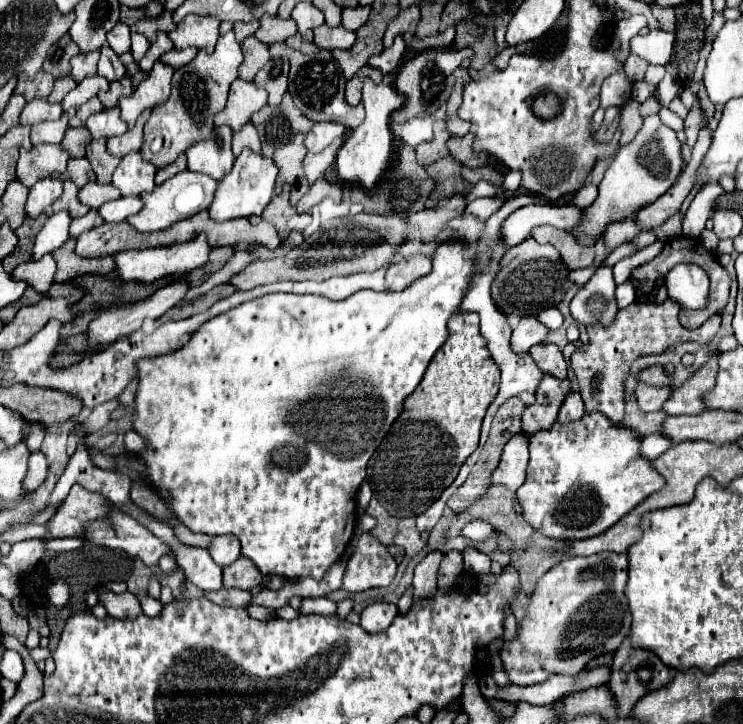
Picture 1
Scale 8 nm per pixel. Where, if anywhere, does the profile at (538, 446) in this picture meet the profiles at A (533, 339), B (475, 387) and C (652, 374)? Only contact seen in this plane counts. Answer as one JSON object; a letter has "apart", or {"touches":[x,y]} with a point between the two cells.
{"A":"apart","B":"apart","C":"apart"}

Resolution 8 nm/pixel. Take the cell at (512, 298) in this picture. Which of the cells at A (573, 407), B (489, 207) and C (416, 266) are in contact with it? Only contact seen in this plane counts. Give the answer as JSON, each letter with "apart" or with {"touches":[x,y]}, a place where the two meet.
{"A":"apart","B":"apart","C":"apart"}

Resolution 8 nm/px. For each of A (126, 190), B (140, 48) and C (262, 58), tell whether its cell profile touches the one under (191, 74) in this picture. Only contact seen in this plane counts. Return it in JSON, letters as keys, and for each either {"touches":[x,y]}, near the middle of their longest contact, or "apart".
{"A":{"touches":[147,160]},"B":"apart","C":{"touches":[242,62]}}

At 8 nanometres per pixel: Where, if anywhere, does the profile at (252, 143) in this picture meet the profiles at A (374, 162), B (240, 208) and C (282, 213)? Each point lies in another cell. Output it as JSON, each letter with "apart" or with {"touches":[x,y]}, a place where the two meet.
{"A":"apart","B":{"touches":[247,148]},"C":"apart"}

